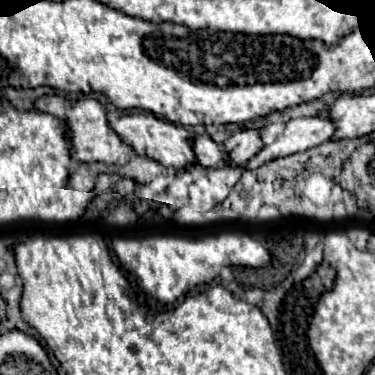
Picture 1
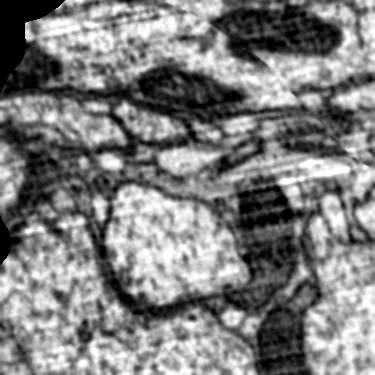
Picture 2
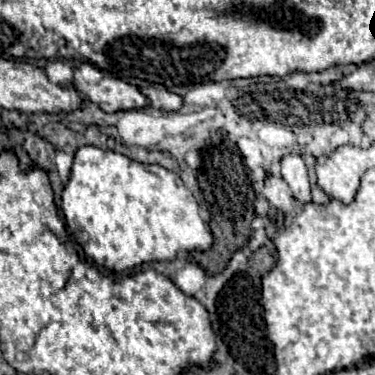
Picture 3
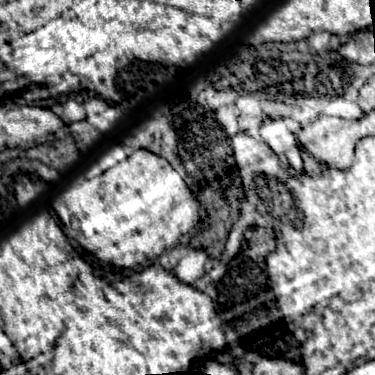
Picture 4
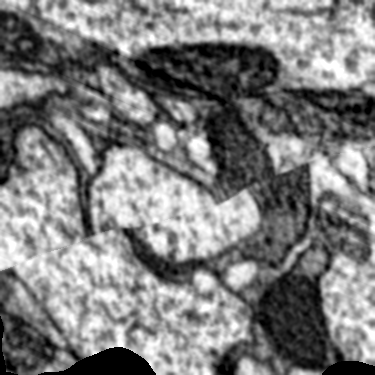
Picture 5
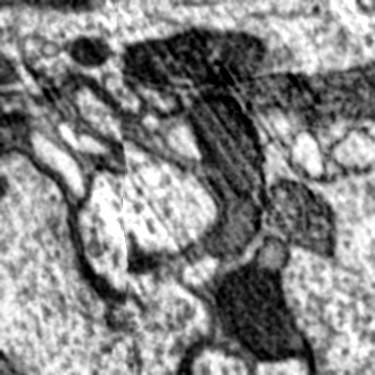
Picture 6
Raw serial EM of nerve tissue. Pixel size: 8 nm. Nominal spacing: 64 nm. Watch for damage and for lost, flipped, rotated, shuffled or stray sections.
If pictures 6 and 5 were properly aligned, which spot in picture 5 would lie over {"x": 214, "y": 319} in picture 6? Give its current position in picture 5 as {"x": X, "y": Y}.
{"x": 248, "y": 319}

